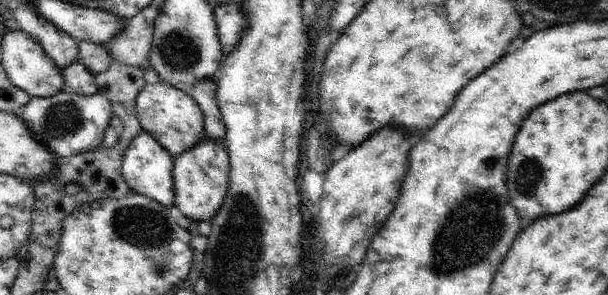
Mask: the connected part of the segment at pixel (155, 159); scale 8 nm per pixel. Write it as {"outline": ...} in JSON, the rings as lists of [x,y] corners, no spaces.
{"outline":[[[141,130],[125,150],[120,171],[125,182],[129,185],[131,193],[135,192],[152,198],[170,210],[174,206],[175,200],[173,169],[174,156],[167,152],[167,149],[164,149],[151,134]]]}

